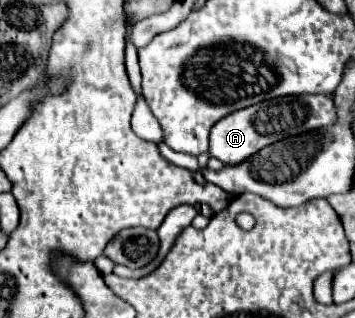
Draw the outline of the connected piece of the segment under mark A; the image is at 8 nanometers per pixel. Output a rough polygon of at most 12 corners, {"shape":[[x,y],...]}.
{"shape":[[287,95],[211,129],[209,157],[239,165],[337,119],[331,95]]}

